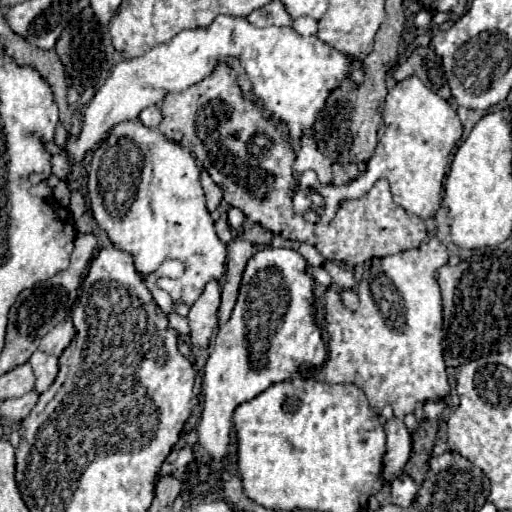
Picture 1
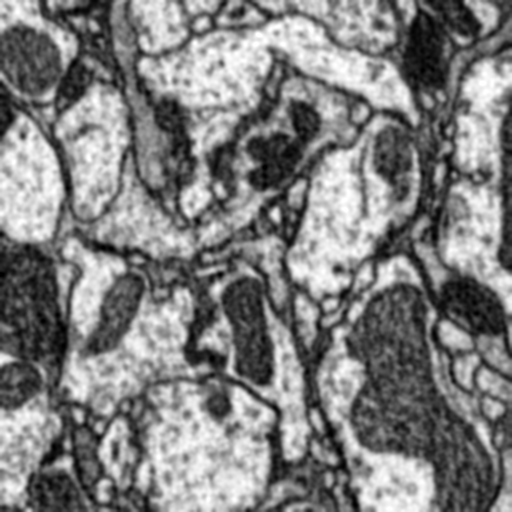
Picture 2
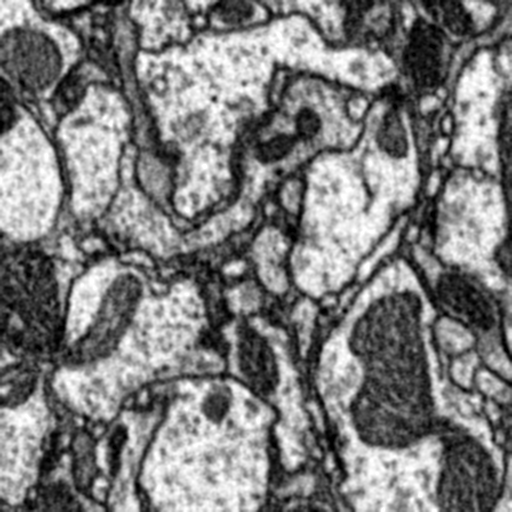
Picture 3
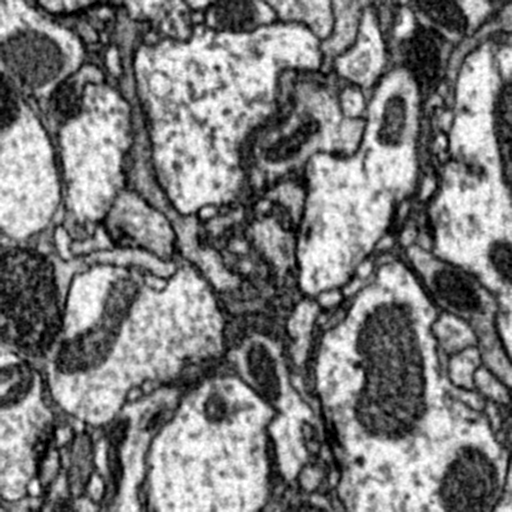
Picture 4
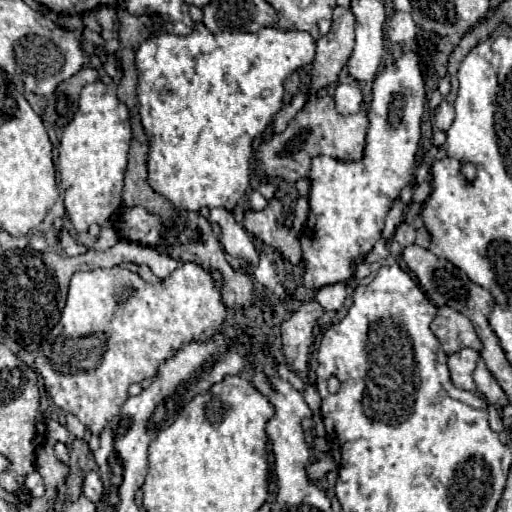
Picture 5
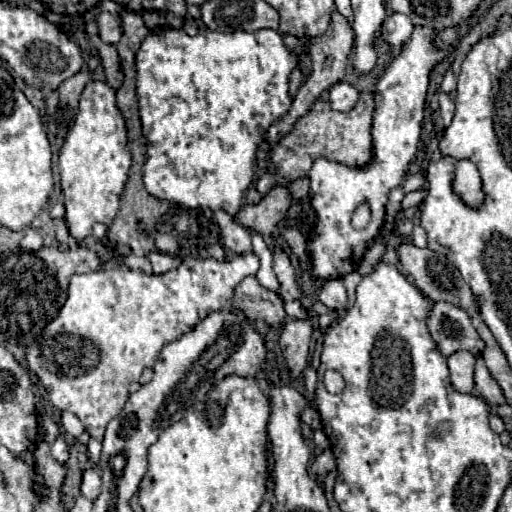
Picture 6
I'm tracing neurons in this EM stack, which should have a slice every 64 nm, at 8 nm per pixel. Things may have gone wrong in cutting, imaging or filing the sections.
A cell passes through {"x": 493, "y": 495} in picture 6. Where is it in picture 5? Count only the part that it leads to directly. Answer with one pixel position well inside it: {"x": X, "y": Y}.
{"x": 420, "y": 473}

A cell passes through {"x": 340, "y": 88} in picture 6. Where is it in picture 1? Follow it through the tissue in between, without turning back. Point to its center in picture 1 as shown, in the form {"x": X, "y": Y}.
{"x": 151, "y": 118}

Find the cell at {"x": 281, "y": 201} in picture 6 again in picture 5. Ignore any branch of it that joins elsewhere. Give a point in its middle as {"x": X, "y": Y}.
{"x": 265, "y": 226}

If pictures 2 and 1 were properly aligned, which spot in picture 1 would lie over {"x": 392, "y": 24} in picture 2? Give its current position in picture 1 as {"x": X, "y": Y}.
{"x": 119, "y": 24}

